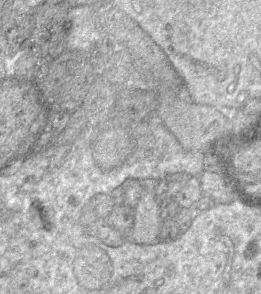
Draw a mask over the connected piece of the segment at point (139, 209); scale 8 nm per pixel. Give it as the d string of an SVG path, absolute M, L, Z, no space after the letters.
M140 180L144 185L143 195L135 209L135 220L131 240L138 244L154 244L160 241L163 219L160 215L158 197L155 194L155 182L158 180Z

